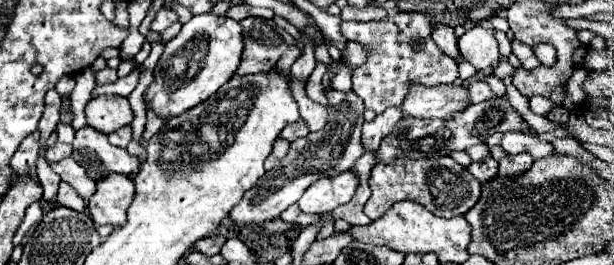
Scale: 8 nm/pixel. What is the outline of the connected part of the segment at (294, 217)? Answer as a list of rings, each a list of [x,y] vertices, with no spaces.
[[[292,204],[286,212],[282,212],[282,218],[284,218],[286,222],[298,224],[298,226],[310,226],[310,224],[315,224],[318,222],[320,215],[306,214],[306,212],[302,212],[296,204]]]

